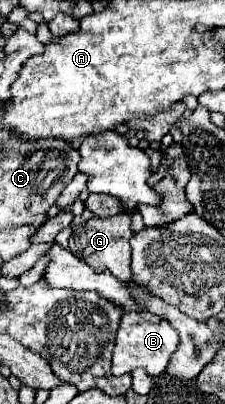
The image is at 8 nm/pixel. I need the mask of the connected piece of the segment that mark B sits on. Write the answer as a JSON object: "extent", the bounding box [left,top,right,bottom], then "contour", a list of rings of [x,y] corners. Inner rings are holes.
{"extent":[112,311,180,377],"contour":[[[146,311],[124,313],[120,327],[118,327],[118,335],[116,335],[114,357],[112,357],[112,373],[124,375],[124,373],[134,371],[136,367],[144,367],[148,373],[152,373],[152,377],[160,375],[166,369],[166,365],[168,365],[172,353],[176,351],[178,343],[180,343],[180,337],[178,337],[176,329],[166,319],[152,321],[152,317]]]}

